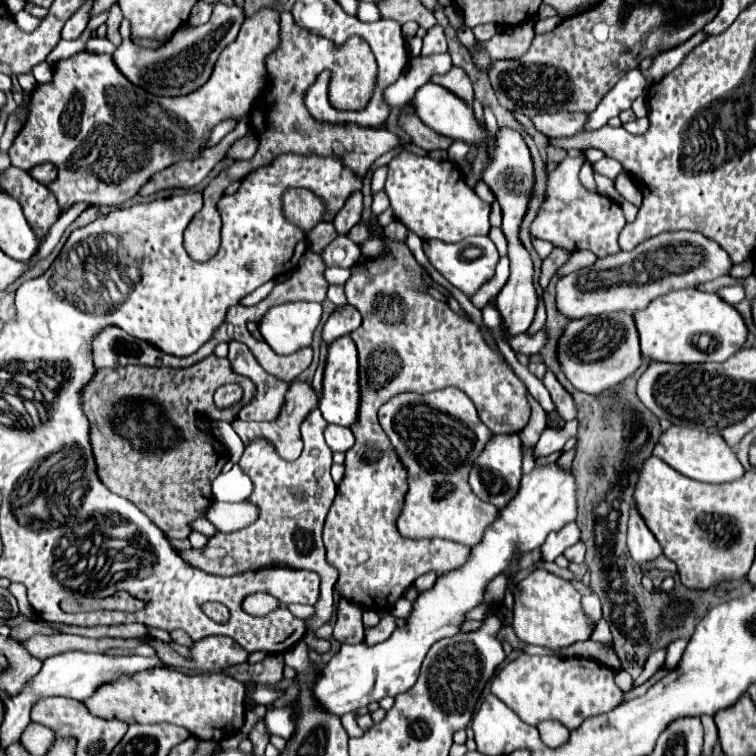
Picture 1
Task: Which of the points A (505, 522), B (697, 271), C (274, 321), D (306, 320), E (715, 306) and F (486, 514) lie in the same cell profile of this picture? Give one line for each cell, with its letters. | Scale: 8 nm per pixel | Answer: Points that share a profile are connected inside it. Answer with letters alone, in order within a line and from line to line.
A
B
C D
E
F

